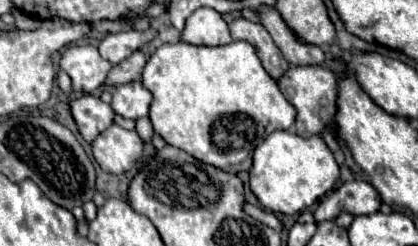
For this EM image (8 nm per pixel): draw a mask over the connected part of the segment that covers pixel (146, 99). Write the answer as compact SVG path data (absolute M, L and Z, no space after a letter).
M131 81L121 87L115 87L111 109L127 119L139 119L149 113L151 93L143 87L141 81Z

